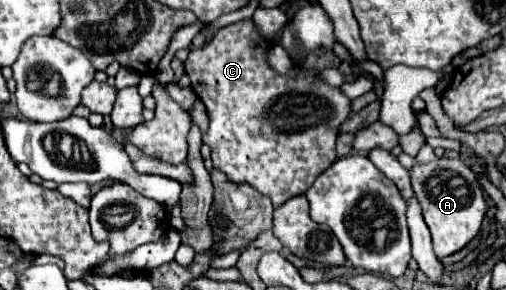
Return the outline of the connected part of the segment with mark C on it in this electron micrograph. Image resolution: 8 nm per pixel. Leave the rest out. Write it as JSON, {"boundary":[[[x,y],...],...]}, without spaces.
{"boundary":[[[246,19],[216,31],[216,35],[202,47],[190,49],[184,65],[194,93],[206,105],[210,127],[204,133],[202,143],[212,149],[214,167],[226,173],[230,181],[250,183],[262,195],[270,197],[274,207],[280,207],[284,201],[306,193],[320,171],[336,161],[336,135],[340,123],[350,115],[350,99],[346,99],[338,87],[334,89],[322,83],[318,75],[302,73],[302,77],[298,75],[294,79],[292,73],[278,75],[272,71],[266,63],[266,51],[272,43],[278,43],[276,35],[264,39],[252,25],[252,19]]]}

